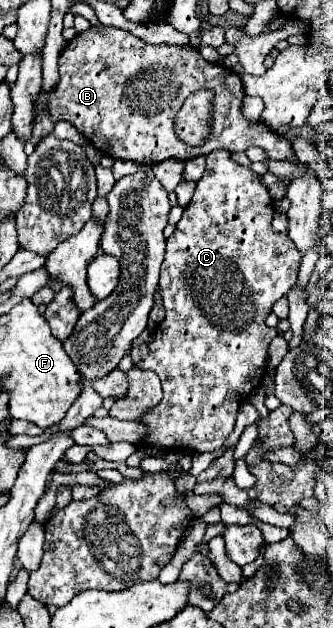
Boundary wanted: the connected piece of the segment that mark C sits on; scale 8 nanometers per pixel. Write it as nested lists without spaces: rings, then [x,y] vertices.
[[[213,150],[207,156],[207,170],[195,188],[191,204],[185,208],[183,218],[177,224],[177,232],[171,238],[167,238],[167,252],[165,252],[165,260],[161,266],[161,280],[159,280],[159,290],[161,290],[163,306],[165,306],[167,314],[165,314],[165,320],[157,326],[155,338],[149,344],[147,358],[137,364],[139,368],[155,370],[155,374],[161,378],[161,384],[163,384],[163,400],[143,418],[143,424],[149,428],[149,434],[145,436],[143,444],[157,444],[167,450],[185,450],[185,448],[197,450],[197,452],[219,450],[223,446],[225,438],[233,432],[239,404],[261,386],[261,380],[267,370],[267,348],[269,348],[269,342],[277,336],[277,330],[269,328],[265,324],[265,318],[269,316],[277,298],[283,298],[295,286],[297,272],[301,266],[301,252],[297,252],[297,248],[293,246],[287,232],[273,230],[271,220],[273,220],[273,202],[267,192],[267,186],[263,184],[263,176],[253,172],[251,168],[245,168],[245,166],[233,162],[229,150]]]

